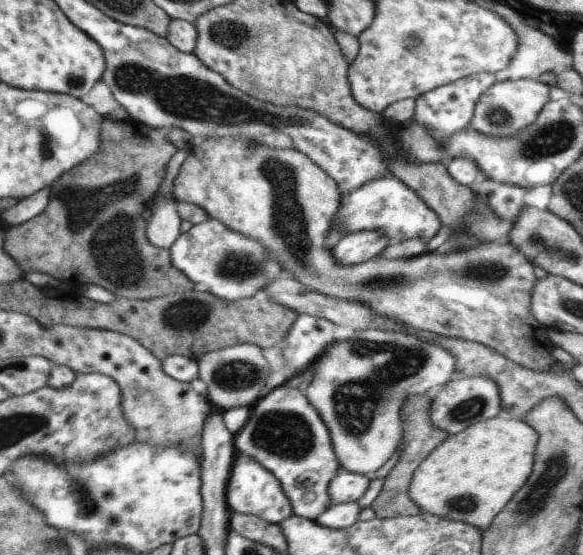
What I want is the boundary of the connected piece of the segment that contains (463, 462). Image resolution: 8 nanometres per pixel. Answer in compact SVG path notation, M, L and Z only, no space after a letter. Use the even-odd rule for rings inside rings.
M502 417L475 423L437 445L418 466L410 495L424 512L445 520L472 524L483 534L533 470L539 433L523 420Z

